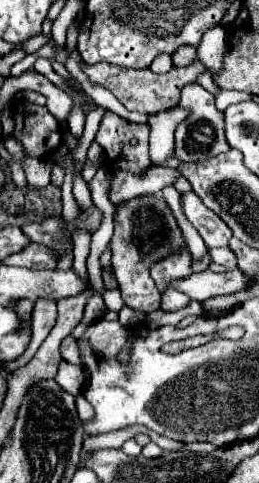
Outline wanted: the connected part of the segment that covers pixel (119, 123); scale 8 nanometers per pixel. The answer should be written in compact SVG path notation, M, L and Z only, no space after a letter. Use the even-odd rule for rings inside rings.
M111 114L103 116L95 140L103 146L111 170L131 170L135 174L151 166L149 162L149 126L133 124L125 118ZM131 138L137 138L139 144L131 146Z

